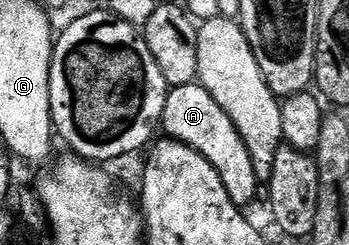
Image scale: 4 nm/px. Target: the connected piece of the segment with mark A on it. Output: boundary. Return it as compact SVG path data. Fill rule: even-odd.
M198 83L176 85L167 94L165 111L161 122L161 129L170 140L180 141L195 149L221 175L221 183L225 183L225 191L229 191L229 199L240 207L247 204L258 195L261 183L253 171L253 159L249 159L249 151L229 115L217 107L217 99L205 91L205 87Z

